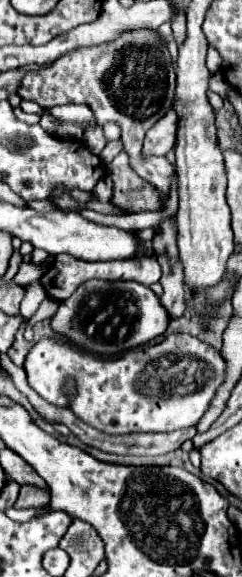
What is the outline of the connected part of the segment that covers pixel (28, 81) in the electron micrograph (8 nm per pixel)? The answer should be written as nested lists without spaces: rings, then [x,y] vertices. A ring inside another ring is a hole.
[[[142,30],[124,34],[110,44],[82,48],[78,52],[74,50],[72,54],[58,58],[50,68],[38,74],[28,74],[22,80],[18,96],[34,100],[42,108],[58,104],[86,104],[94,112],[98,124],[116,122],[122,130],[120,140],[124,150],[130,156],[130,168],[168,196],[174,166],[164,156],[142,156],[142,140],[146,130],[170,110],[176,88],[174,80],[176,72],[172,68],[168,48],[160,42],[156,32]],[[76,64],[82,64],[82,70],[72,70]]]

